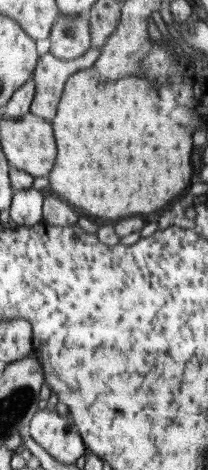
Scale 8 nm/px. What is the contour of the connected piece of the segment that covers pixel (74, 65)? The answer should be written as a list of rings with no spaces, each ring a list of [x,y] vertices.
[[[50,52],[40,55],[36,71],[33,73],[37,94],[33,98],[29,112],[50,123],[56,116],[66,80],[80,71],[80,68],[92,66],[97,58],[98,54],[90,58],[82,55],[72,60],[56,58]]]

